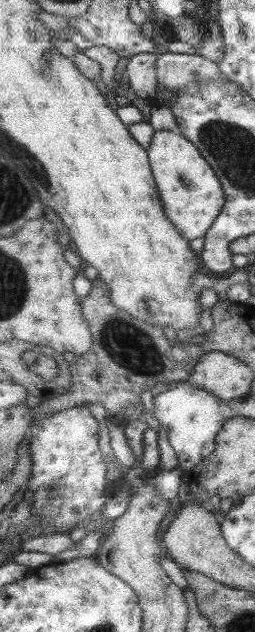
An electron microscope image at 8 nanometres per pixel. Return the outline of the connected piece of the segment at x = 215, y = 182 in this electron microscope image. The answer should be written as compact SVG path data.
M155 130L148 154L166 215L185 238L190 241L204 239L227 202L217 172L202 156L201 150L180 132Z

